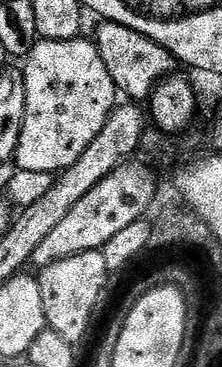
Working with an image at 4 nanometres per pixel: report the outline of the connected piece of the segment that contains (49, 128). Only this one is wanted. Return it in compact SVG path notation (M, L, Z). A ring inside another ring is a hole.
M37 40L23 62L26 107L16 144L16 169L61 174L77 163L116 109L118 90L114 79L110 79L95 44L84 40Z

